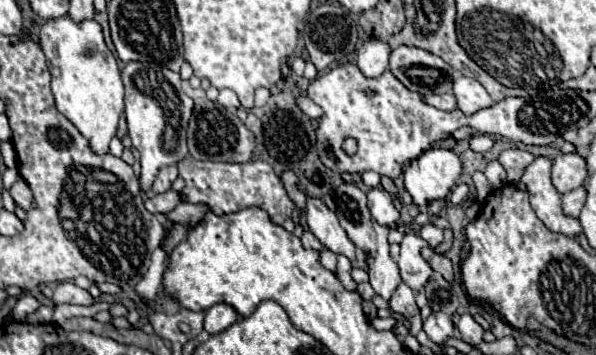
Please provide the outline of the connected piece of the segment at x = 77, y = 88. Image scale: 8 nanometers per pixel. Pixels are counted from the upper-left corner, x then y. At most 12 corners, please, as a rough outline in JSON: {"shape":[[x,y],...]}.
{"shape":[[95,19],[47,21],[39,45],[57,109],[107,153],[123,113]]}

